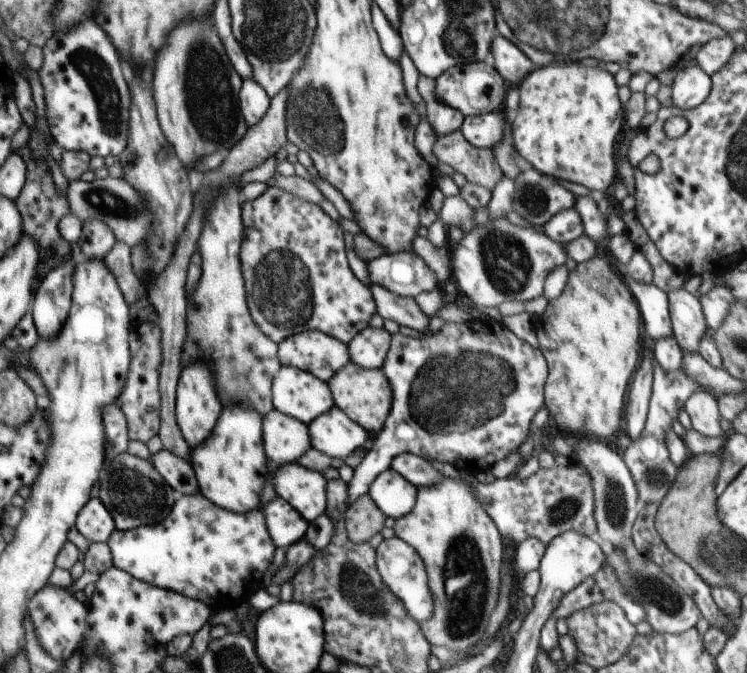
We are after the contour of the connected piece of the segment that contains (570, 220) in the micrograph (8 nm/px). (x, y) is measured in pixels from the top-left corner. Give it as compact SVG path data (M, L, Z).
M575 208L560 211L543 227L548 238L551 238L554 242L564 246L569 242L576 240L585 232L582 219Z

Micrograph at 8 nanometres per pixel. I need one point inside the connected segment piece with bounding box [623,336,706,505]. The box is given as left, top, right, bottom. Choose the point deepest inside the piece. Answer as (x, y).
(649, 460)

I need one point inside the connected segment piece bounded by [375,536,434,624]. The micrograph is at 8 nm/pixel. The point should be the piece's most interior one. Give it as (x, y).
(402, 569)

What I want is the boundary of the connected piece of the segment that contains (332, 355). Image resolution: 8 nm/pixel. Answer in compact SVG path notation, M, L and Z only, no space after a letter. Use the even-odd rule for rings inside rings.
M302 331L278 345L279 361L284 366L312 373L328 382L351 361L346 343L320 331Z

